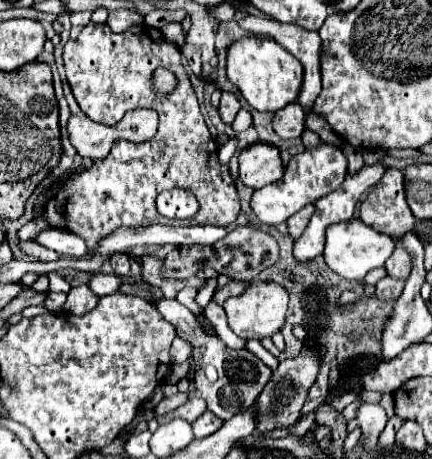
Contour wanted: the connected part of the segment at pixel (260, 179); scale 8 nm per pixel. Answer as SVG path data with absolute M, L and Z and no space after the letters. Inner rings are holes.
M258 141L250 145L240 153L238 161L240 161L238 175L252 189L260 189L284 177L284 163L280 159L280 151L270 143Z

